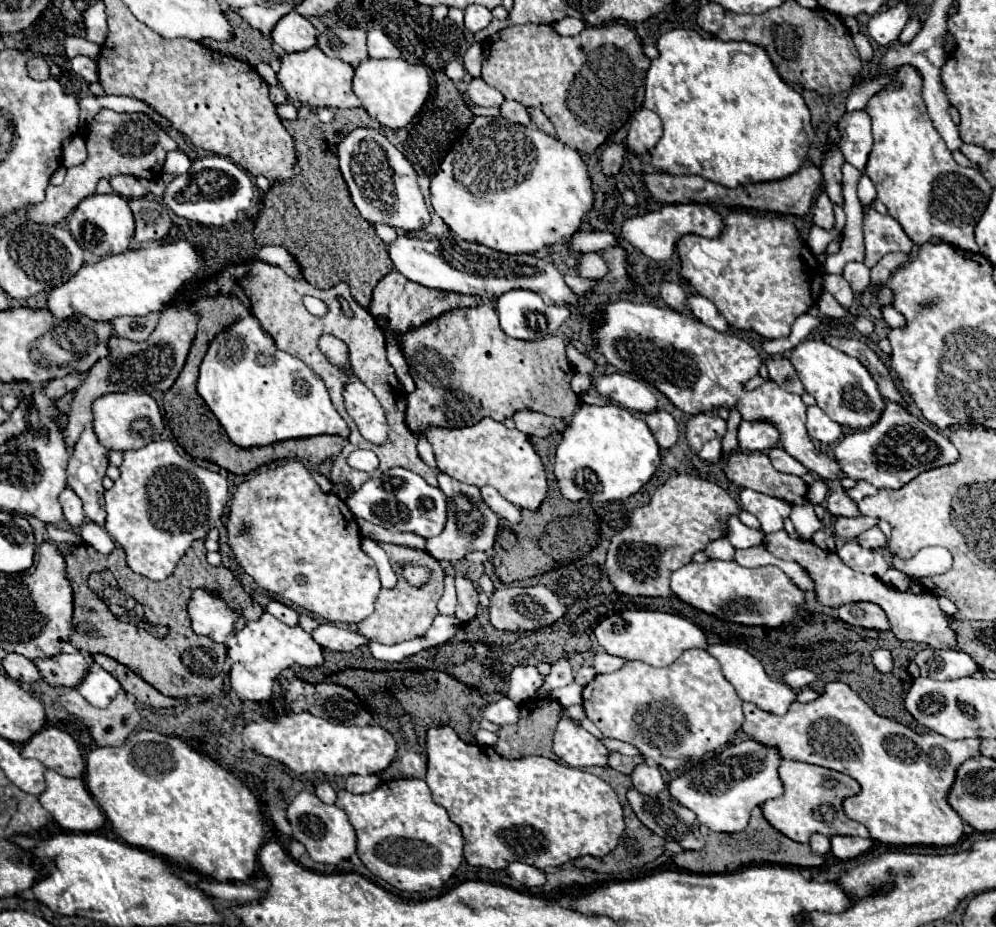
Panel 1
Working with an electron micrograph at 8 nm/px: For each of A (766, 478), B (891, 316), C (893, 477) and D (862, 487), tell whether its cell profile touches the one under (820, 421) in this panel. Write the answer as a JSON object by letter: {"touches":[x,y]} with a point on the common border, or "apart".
{"A":"apart","B":"apart","C":{"touches":[839,438]},"D":"apart"}

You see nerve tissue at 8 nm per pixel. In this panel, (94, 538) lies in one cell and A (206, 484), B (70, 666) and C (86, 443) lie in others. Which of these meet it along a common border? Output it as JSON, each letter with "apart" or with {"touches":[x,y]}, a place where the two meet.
{"A":{"touches":[110,536]},"B":"apart","C":{"touches":[95,522]}}

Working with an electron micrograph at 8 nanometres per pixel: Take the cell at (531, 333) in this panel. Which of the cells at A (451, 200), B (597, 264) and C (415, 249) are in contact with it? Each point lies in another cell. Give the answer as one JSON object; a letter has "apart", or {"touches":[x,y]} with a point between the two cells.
{"A":"apart","B":"apart","C":{"touches":[532,292]}}

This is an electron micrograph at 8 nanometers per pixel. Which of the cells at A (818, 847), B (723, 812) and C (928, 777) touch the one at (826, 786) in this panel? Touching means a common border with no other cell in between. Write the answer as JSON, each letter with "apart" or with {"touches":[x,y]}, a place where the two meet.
{"A":{"touches":[820,834]},"B":{"touches":[782,784]},"C":{"touches":[847,796]}}

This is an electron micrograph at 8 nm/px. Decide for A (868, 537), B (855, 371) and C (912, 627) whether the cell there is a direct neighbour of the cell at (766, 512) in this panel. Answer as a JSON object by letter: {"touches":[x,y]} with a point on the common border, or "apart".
{"A":"apart","B":"apart","C":{"touches":[773,532]}}

